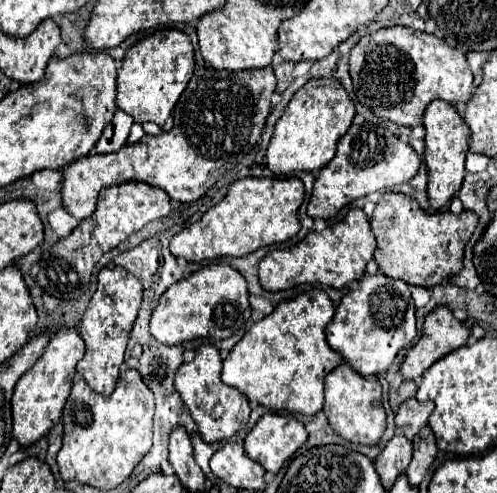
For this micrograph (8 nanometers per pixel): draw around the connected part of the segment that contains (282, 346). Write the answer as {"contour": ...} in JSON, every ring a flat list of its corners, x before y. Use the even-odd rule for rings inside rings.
{"contour":[[310,289,296,299,282,301,234,345,224,361,222,381,266,409,316,415,324,405,324,377,342,363,324,335,332,317,334,305,322,289]]}

